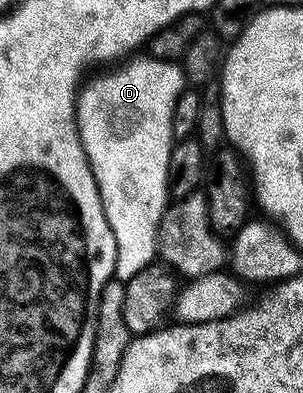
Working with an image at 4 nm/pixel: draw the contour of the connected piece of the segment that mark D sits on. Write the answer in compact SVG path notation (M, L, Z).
M151 55L133 56L113 73L104 73L81 88L76 103L76 124L80 126L80 141L96 176L96 186L102 199L110 231L116 240L115 280L126 282L138 271L157 260L156 240L164 210L170 204L168 195L168 156L172 154L172 113L176 100L186 89L184 70L179 64L160 61Z

